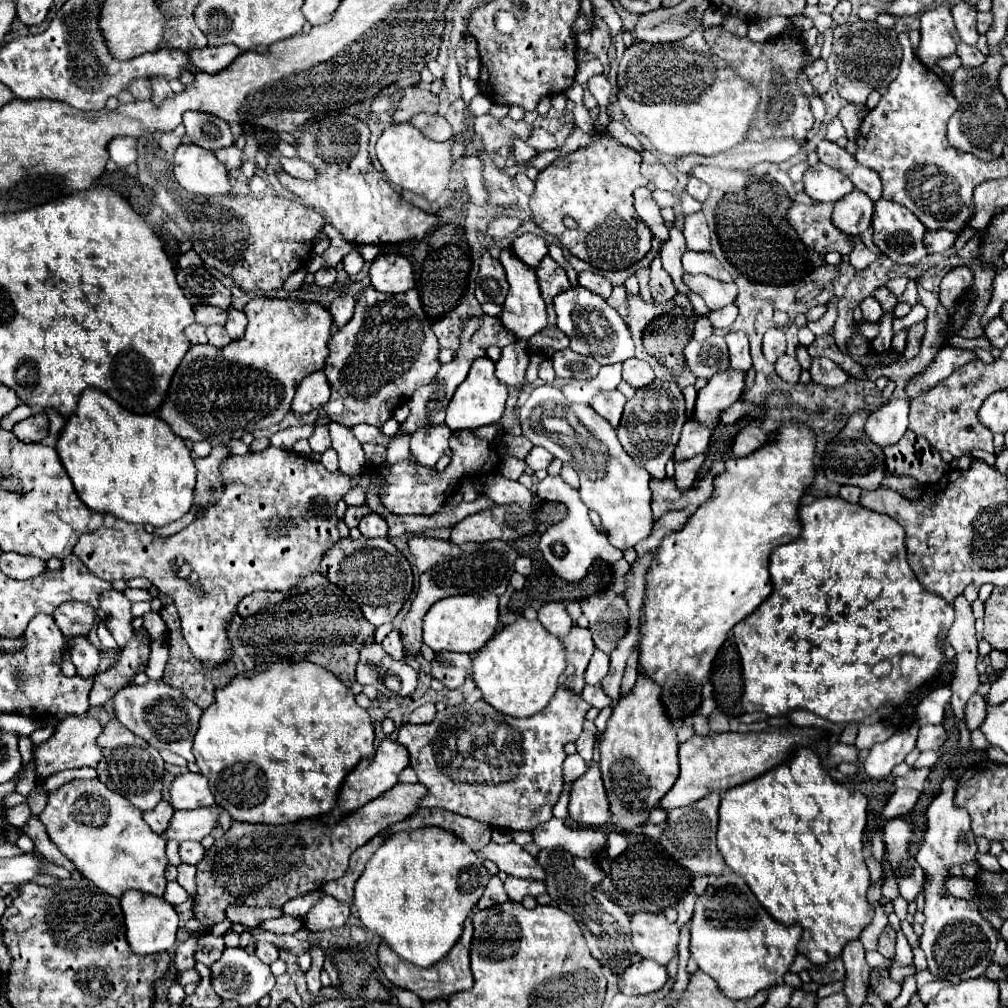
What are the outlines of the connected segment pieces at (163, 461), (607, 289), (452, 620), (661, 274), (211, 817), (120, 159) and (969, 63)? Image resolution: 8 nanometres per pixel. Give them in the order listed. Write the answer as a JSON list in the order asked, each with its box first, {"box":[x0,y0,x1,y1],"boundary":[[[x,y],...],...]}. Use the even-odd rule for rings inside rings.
[{"box":[57,389,195,527],"boundary":[[[85,389],[77,411],[69,417],[59,441],[57,453],[73,481],[79,499],[95,513],[111,513],[127,523],[151,523],[153,527],[169,525],[181,519],[193,503],[195,463],[185,441],[157,415],[135,415],[97,389]]]},{"box":[579,271,613,299],"boundary":[[[581,271],[579,273],[579,285],[585,289],[591,289],[593,293],[599,293],[603,299],[609,299],[613,285],[599,273],[593,271]]]},{"box":[423,595,499,653],"boundary":[[[455,595],[437,601],[423,619],[423,641],[433,651],[459,651],[473,653],[479,651],[497,631],[499,625],[499,599],[497,597],[477,597],[477,595]]]},{"box":[649,253,677,305],"boundary":[[[660,253],[655,255],[650,270],[649,289],[651,289],[653,301],[659,305],[665,301],[671,301],[677,295],[677,287],[675,287],[673,279],[669,277],[669,273],[663,269]]]},{"box":[163,807,219,841],"boundary":[[[205,807],[205,809],[195,809],[195,811],[175,811],[171,817],[171,825],[167,827],[167,833],[163,835],[165,839],[173,841],[201,841],[211,833],[219,819],[219,807]]]},{"box":[109,137,137,167],"boundary":[[[115,137],[109,143],[109,155],[119,167],[127,167],[137,161],[137,139],[133,137]]]},{"box":[957,43,983,69],"boundary":[[[959,43],[959,47],[957,47],[957,55],[961,57],[961,61],[963,61],[963,67],[967,67],[967,69],[973,69],[973,67],[977,67],[979,63],[983,63],[983,53],[977,49],[977,47],[971,47],[971,45],[965,45],[965,43]]]}]

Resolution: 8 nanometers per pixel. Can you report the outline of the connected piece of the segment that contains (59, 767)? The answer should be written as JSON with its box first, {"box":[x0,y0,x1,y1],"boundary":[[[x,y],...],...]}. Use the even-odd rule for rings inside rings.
{"box":[33,715,103,781],"boundary":[[[79,715],[79,717],[65,717],[57,723],[57,733],[51,735],[49,741],[41,743],[35,747],[33,751],[33,759],[35,759],[35,773],[37,773],[37,781],[47,779],[49,775],[63,771],[63,769],[77,769],[77,767],[95,767],[101,757],[103,757],[103,749],[95,743],[97,737],[101,735],[101,725],[87,715]]]}

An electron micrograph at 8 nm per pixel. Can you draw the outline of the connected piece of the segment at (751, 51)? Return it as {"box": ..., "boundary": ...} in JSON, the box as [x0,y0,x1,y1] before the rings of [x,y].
{"box":[705,27,813,145],"boundary":[[[723,27],[707,29],[705,39],[711,45],[711,51],[719,55],[731,69],[735,69],[739,77],[751,83],[761,97],[747,141],[765,141],[769,137],[791,137],[799,141],[799,145],[805,145],[807,133],[813,127],[813,113],[807,95],[797,85],[797,73],[801,71],[805,55],[803,43],[789,35],[779,35],[765,43],[753,43],[747,37],[739,39],[731,35]]]}

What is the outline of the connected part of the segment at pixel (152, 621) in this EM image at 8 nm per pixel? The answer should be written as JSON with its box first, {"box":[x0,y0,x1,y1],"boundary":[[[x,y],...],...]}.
{"box":[143,611,167,641],"boundary":[[[151,611],[151,613],[147,613],[147,615],[143,615],[143,627],[147,629],[147,633],[151,635],[151,639],[155,641],[155,639],[163,639],[165,637],[165,633],[167,633],[167,625],[165,625],[165,621],[161,619],[161,615],[159,613],[155,613],[155,611]]]}

